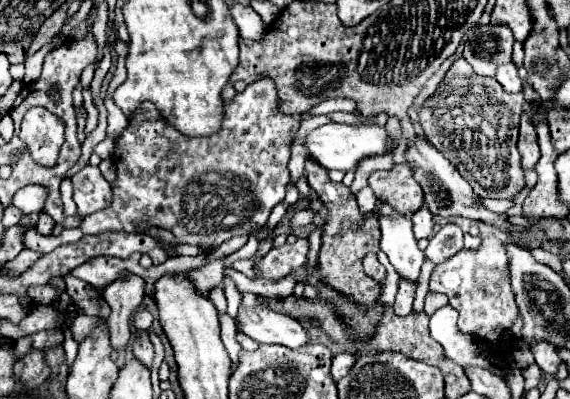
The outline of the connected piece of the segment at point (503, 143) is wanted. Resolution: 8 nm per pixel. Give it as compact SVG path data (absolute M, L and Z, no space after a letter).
M458 57L434 95L418 109L418 117L424 135L450 163L456 163L458 173L472 185L476 195L484 199L510 199L526 185L516 147L522 105L522 93L506 93L494 77L476 75L468 61Z

